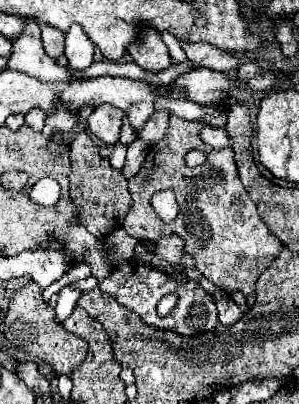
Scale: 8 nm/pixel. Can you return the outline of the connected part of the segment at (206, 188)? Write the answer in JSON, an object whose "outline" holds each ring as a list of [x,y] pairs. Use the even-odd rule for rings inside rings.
{"outline":[[[175,114],[169,116],[165,136],[149,148],[141,170],[129,178],[133,206],[123,222],[123,228],[137,240],[147,238],[157,242],[167,236],[179,236],[185,242],[185,252],[195,256],[197,268],[205,278],[227,292],[241,290],[245,296],[251,296],[255,294],[257,278],[283,250],[283,242],[267,230],[253,200],[247,196],[237,174],[233,150],[215,150],[205,144],[201,140],[203,128],[207,128],[207,124],[199,120],[183,120]],[[189,148],[205,152],[207,160],[201,166],[189,168],[185,164],[185,154]],[[159,190],[173,190],[177,196],[179,214],[171,222],[163,222],[151,206],[151,196]]]}

